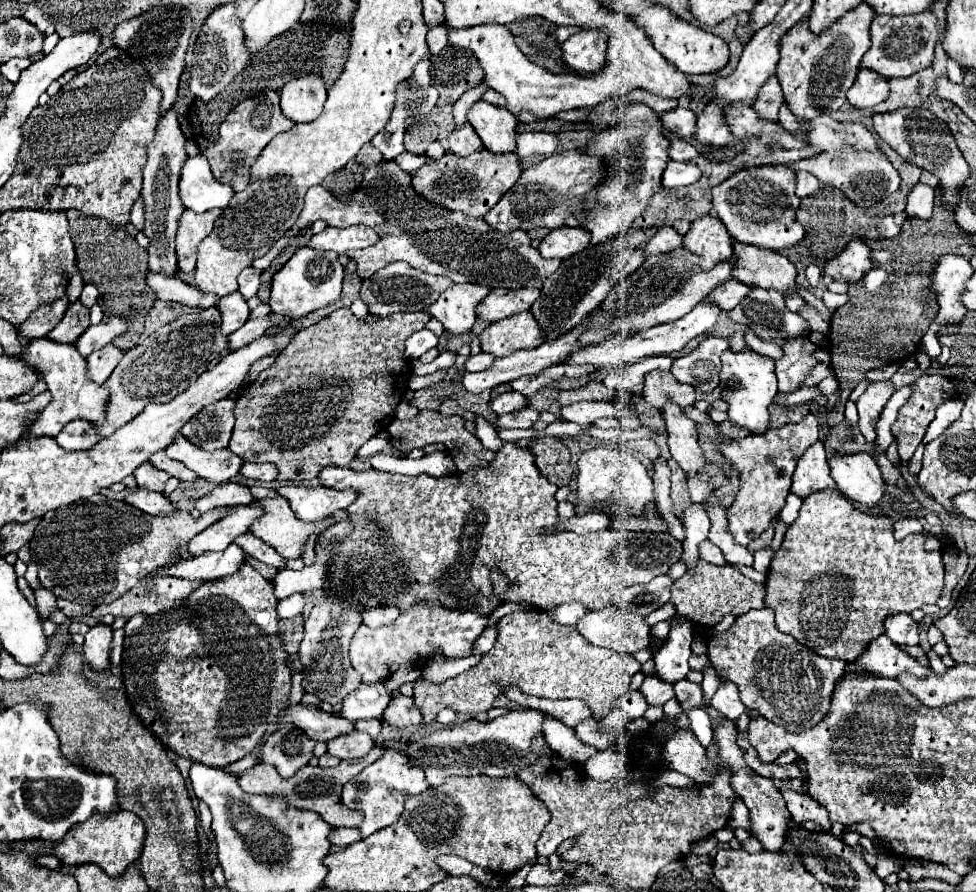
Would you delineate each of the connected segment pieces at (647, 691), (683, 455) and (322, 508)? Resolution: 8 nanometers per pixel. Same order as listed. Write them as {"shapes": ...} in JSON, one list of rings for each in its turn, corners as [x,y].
{"shapes":[[[[655,675],[645,677],[645,681],[641,685],[641,693],[643,693],[645,701],[649,705],[655,705],[655,707],[661,707],[661,705],[665,705],[665,701],[673,699],[673,687],[667,685],[667,683],[663,683]]],[[[671,399],[661,409],[665,431],[667,431],[667,445],[671,451],[671,457],[681,465],[687,477],[697,475],[701,467],[705,467],[703,451],[697,445],[697,425],[691,421],[683,409],[673,403]]],[[[285,485],[285,487],[277,487],[275,491],[277,495],[289,501],[295,517],[309,523],[321,521],[337,509],[347,509],[357,499],[357,493],[353,489],[337,491],[325,485],[315,485],[315,487]]]]}

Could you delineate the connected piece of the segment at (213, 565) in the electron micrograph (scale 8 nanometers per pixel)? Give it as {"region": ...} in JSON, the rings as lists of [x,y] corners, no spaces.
{"region":[[[231,543],[225,551],[219,553],[203,553],[199,557],[181,559],[171,567],[159,571],[159,575],[179,577],[179,579],[203,579],[213,581],[225,575],[233,575],[239,571],[239,565],[245,561],[245,553],[239,545]]]}

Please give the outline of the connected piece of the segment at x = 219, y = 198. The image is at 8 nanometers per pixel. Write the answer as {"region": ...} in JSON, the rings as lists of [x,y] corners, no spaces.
{"region":[[[203,155],[187,157],[179,181],[179,197],[185,209],[195,213],[203,213],[215,207],[225,209],[233,195],[235,193],[231,185],[223,185],[211,175],[209,161],[203,159]]]}

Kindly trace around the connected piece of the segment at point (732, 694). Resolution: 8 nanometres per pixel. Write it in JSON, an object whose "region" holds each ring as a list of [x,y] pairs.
{"region":[[[729,683],[721,685],[717,689],[717,693],[713,695],[711,705],[715,705],[715,709],[721,711],[731,721],[737,721],[739,715],[745,711],[745,707],[739,701],[739,691],[737,691],[737,687],[733,683],[731,685]]]}

